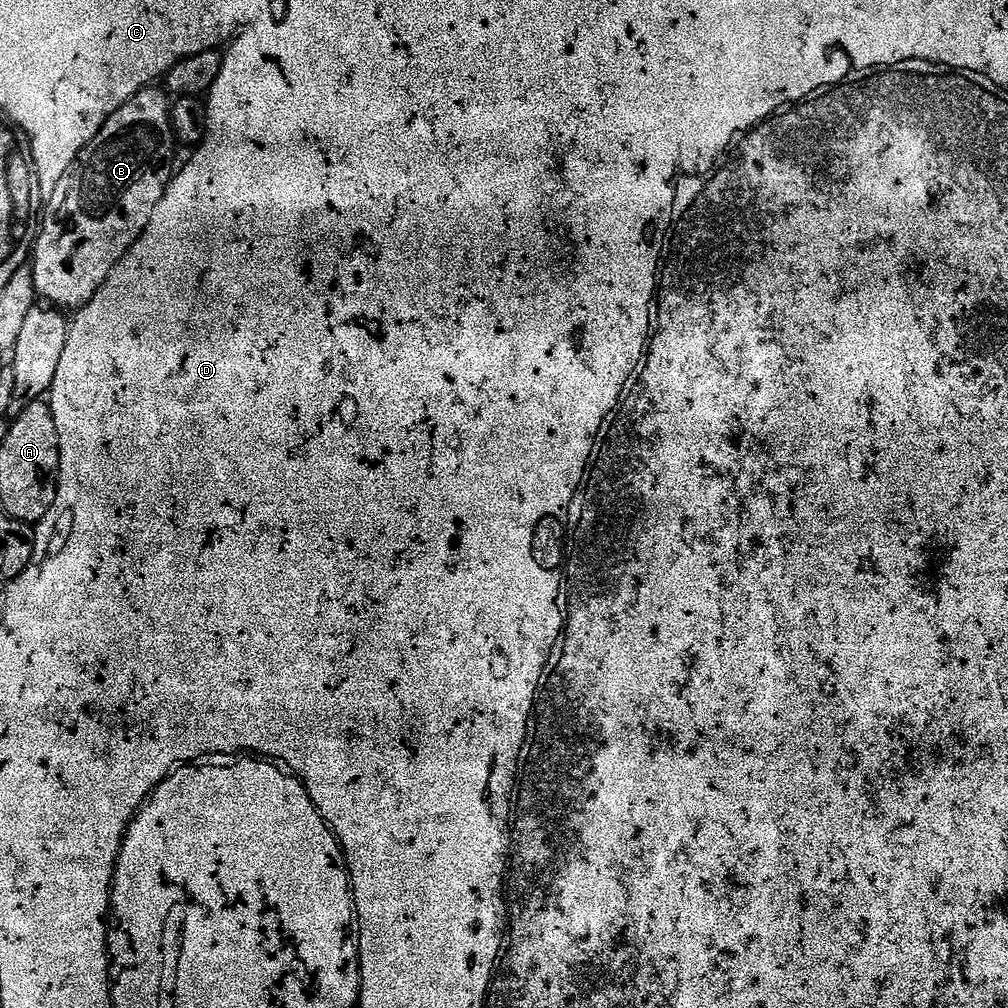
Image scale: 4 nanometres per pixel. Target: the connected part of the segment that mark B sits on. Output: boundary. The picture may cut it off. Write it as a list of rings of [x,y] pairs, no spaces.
[[[149,86],[143,88],[141,92],[134,94],[134,98],[130,98],[125,102],[121,108],[114,110],[114,114],[110,114],[110,118],[102,126],[102,130],[98,130],[96,137],[80,151],[78,158],[72,163],[72,168],[69,170],[68,175],[56,187],[54,194],[43,209],[42,223],[37,231],[34,251],[30,257],[30,267],[37,297],[41,301],[49,300],[47,303],[55,306],[57,309],[67,310],[66,308],[72,308],[71,310],[79,310],[92,301],[96,291],[108,281],[108,275],[114,271],[118,261],[132,249],[132,243],[138,239],[142,234],[142,230],[150,222],[158,202],[162,202],[162,194],[168,189],[168,183],[172,181],[174,175],[172,159],[176,156],[176,148],[178,149],[176,135],[172,133],[172,104],[170,103],[169,93],[163,87],[160,87],[161,89],[156,87]]]

